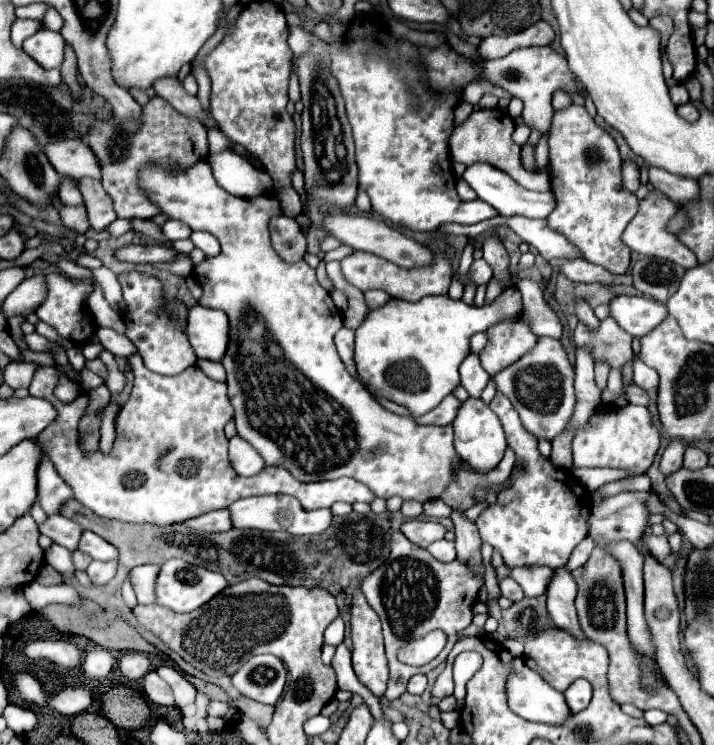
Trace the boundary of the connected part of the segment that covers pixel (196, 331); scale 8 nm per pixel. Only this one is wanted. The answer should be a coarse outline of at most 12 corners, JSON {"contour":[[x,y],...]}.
{"contour":[[190,308],[186,334],[198,358],[228,350],[226,312]]}

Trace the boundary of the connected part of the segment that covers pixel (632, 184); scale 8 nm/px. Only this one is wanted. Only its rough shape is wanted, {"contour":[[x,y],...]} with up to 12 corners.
{"contour":[[634,160],[622,162],[626,190],[638,190],[640,168]]}

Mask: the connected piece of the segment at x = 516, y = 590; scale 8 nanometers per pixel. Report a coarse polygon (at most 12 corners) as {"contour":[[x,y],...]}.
{"contour":[[504,580],[502,596],[514,600],[524,598],[520,584]]}

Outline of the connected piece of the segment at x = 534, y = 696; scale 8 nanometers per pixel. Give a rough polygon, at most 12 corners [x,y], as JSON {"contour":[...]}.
{"contour":[[522,658],[506,676],[508,706],[530,722],[562,724],[570,708]]}

